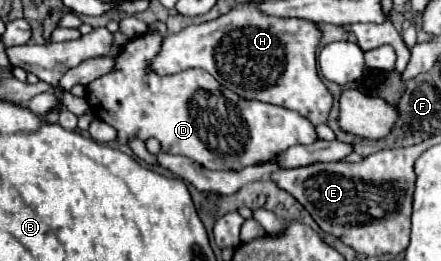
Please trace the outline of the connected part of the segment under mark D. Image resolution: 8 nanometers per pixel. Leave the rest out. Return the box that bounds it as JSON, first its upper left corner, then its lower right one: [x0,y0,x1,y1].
[86,31,318,169]

